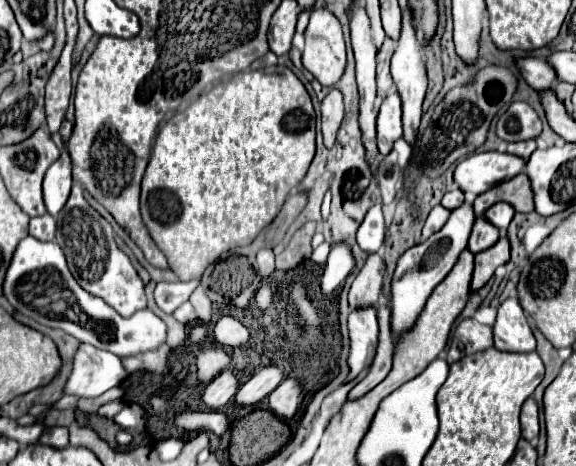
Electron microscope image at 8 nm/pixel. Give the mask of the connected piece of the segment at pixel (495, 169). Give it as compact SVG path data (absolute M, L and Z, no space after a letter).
M507 152L471 154L455 168L455 182L465 192L465 200L471 204L479 194L489 190L491 186L521 174L525 164L525 158Z

